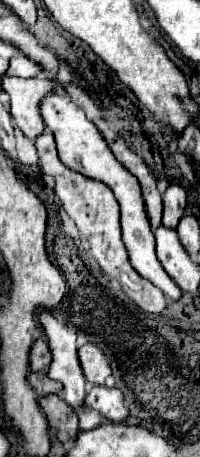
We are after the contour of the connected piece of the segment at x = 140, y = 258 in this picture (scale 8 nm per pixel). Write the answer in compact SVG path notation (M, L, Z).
M54 91L54 93L46 95L40 101L40 115L42 115L46 127L50 127L50 131L56 137L58 155L64 161L64 165L68 165L70 169L74 169L74 171L78 171L78 173L82 173L82 175L86 175L90 179L98 179L98 181L106 183L112 189L114 197L120 203L120 211L122 211L122 239L124 239L124 245L128 249L128 257L130 257L132 267L144 279L148 279L156 287L160 287L168 299L172 299L172 301L180 299L182 291L178 289L178 285L174 285L174 281L170 281L170 275L162 269L162 265L160 265L160 261L156 257L154 233L150 231L150 223L148 223L148 217L146 217L146 209L144 209L144 201L142 201L138 179L130 177L130 173L126 173L126 169L122 169L122 165L116 161L116 157L108 149L108 143L104 141L100 131L96 129L96 125L86 119L84 111L66 93Z

